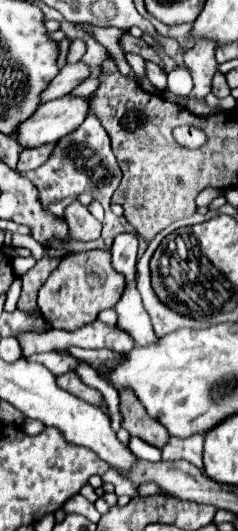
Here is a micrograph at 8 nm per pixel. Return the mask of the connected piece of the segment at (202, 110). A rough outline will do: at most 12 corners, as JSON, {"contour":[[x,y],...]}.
{"contour":[[198,40],[184,56],[194,78],[188,110],[208,116],[204,104],[218,66],[212,40]]}

